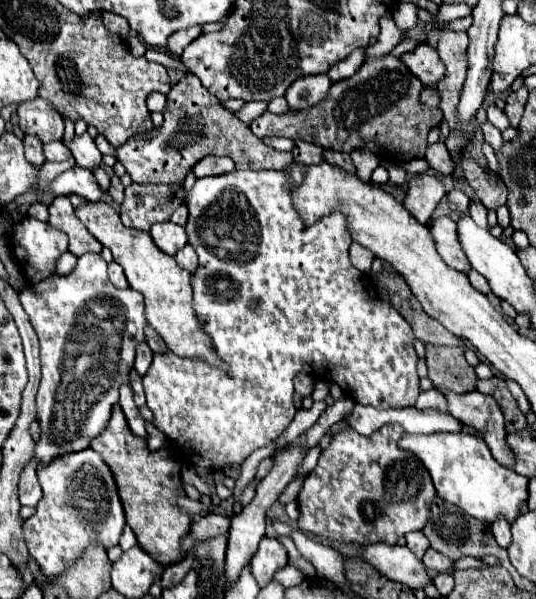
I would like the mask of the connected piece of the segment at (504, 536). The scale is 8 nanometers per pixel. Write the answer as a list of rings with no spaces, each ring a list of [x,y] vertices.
[[[498,518],[490,528],[492,528],[492,536],[494,536],[496,544],[500,548],[508,548],[508,544],[510,544],[510,526],[506,524],[506,520]]]

